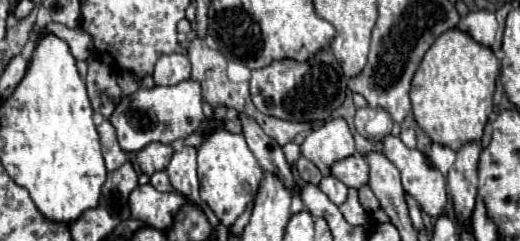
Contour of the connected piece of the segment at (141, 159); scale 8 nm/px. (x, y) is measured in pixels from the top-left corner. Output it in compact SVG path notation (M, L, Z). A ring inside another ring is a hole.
M151 142L143 150L139 150L137 164L139 164L141 172L151 176L151 174L155 174L159 170L165 170L169 160L171 160L171 156L173 156L173 146L171 144Z

